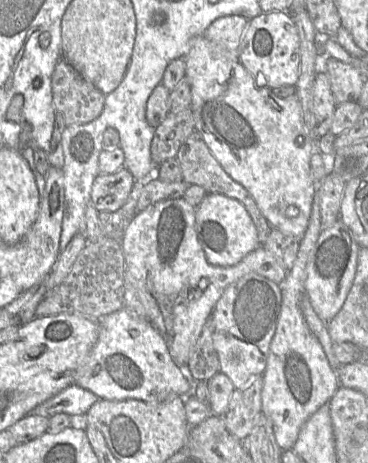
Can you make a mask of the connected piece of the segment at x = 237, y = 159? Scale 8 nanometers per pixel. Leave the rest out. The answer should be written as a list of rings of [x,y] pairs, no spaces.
[[[204,36],[195,37],[191,41],[184,61],[186,79],[191,88],[195,131],[202,136],[225,172],[251,194],[272,228],[301,240],[312,212],[315,182],[311,174],[311,156],[317,149],[316,139],[311,137],[311,132],[303,125],[302,105],[297,95],[279,98],[272,89],[259,87],[240,61],[213,58],[210,42]]]

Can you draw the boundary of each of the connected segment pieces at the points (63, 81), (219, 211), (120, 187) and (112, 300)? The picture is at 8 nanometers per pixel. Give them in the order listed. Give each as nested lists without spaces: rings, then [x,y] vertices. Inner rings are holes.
[[[60,59],[55,66],[51,86],[55,115],[56,112],[61,113],[67,126],[89,123],[101,114],[104,107],[105,94],[81,77],[63,59]]]
[[[220,193],[207,194],[196,207],[195,229],[206,259],[213,266],[236,265],[250,252],[263,246],[246,207],[237,199]]]
[[[125,167],[112,174],[98,174],[91,189],[91,203],[98,212],[116,212],[127,202],[134,177]]]
[[[103,236],[96,242],[87,243],[63,282],[47,292],[38,304],[36,317],[68,313],[97,321],[124,307],[124,283],[125,258],[121,241]]]

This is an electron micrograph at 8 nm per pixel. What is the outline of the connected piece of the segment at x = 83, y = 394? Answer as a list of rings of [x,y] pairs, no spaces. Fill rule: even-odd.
[[[73,384],[38,405],[30,414],[50,418],[56,414],[84,416],[99,398],[92,392]]]

